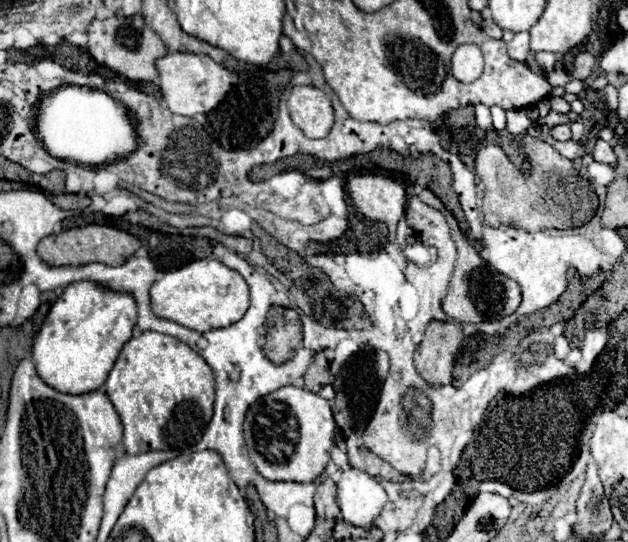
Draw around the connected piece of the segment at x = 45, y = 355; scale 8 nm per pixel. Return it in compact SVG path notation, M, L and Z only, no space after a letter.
M90 280L68 284L52 304L32 348L32 362L40 378L64 394L98 390L122 346L132 338L136 316L136 300L130 292L118 292Z

